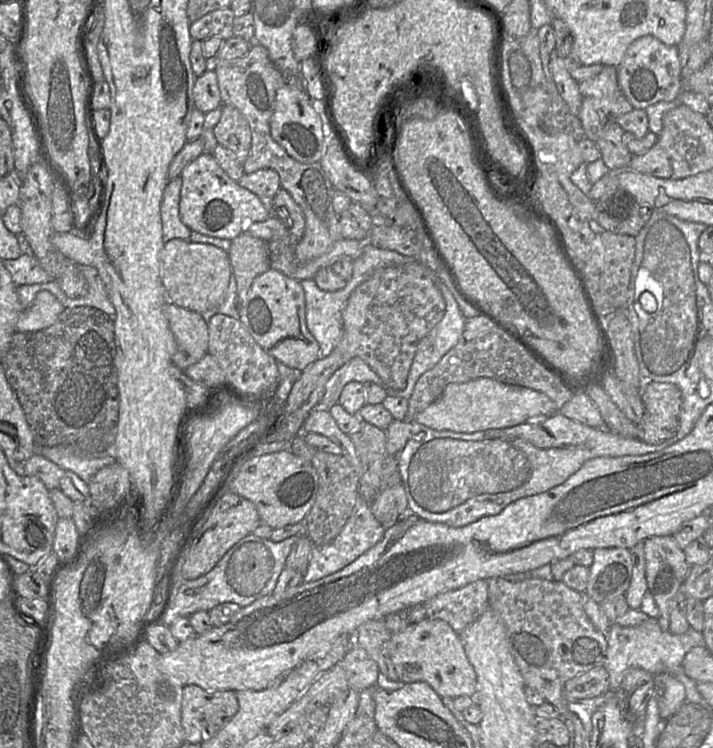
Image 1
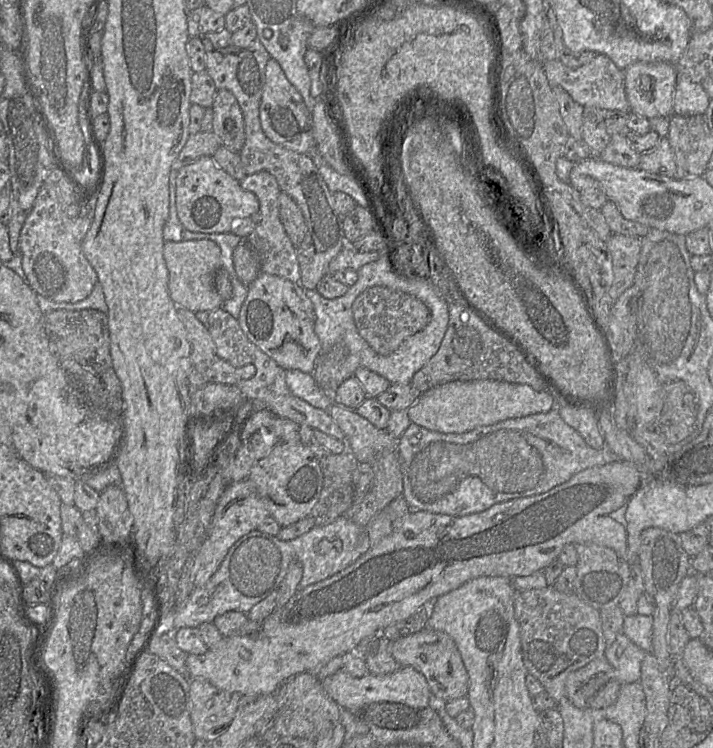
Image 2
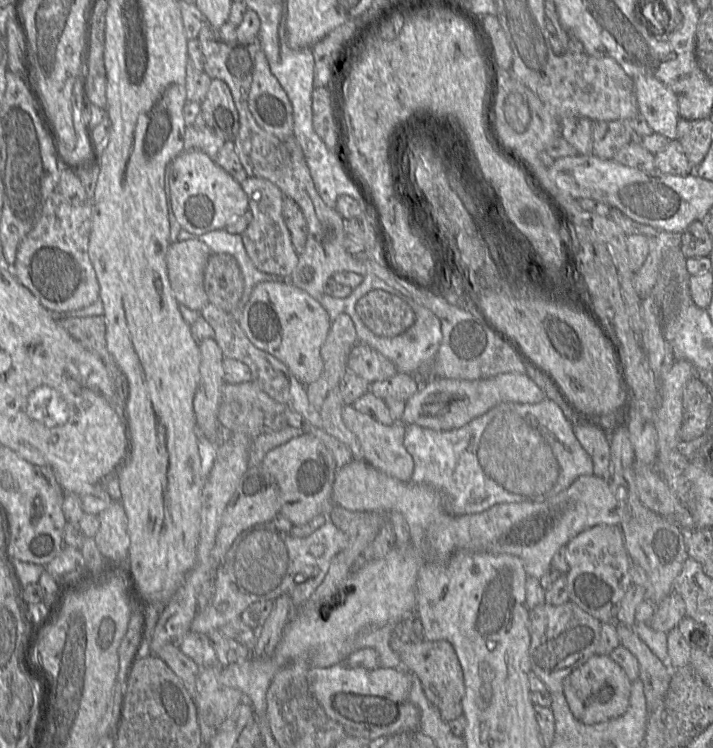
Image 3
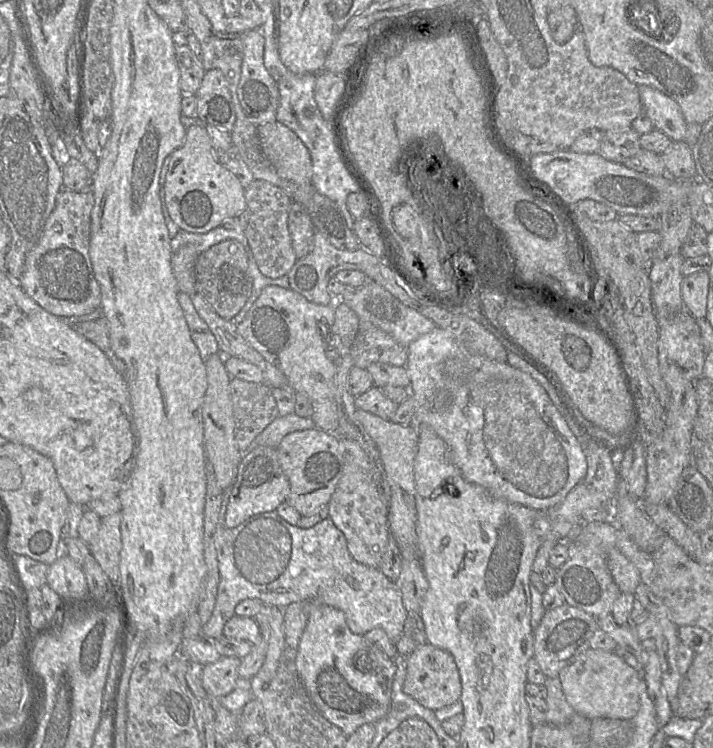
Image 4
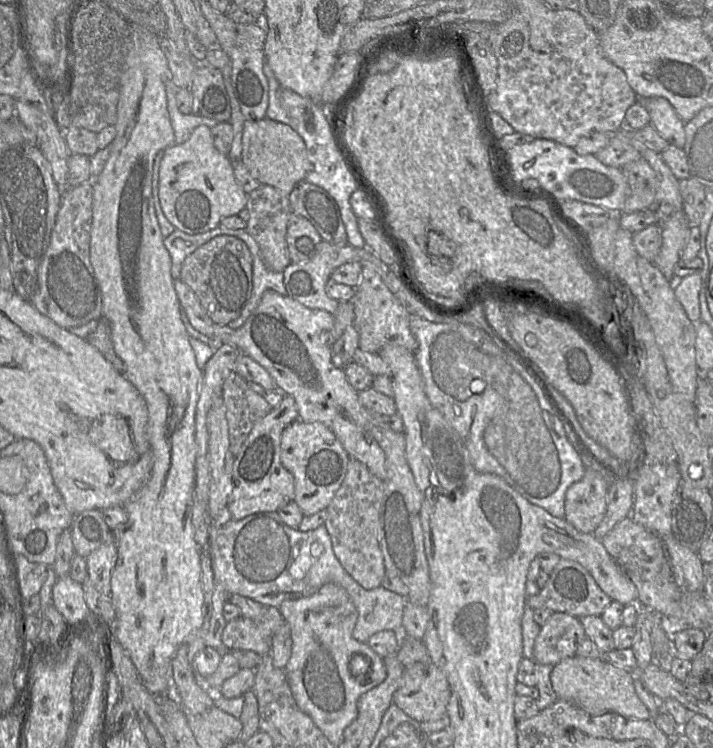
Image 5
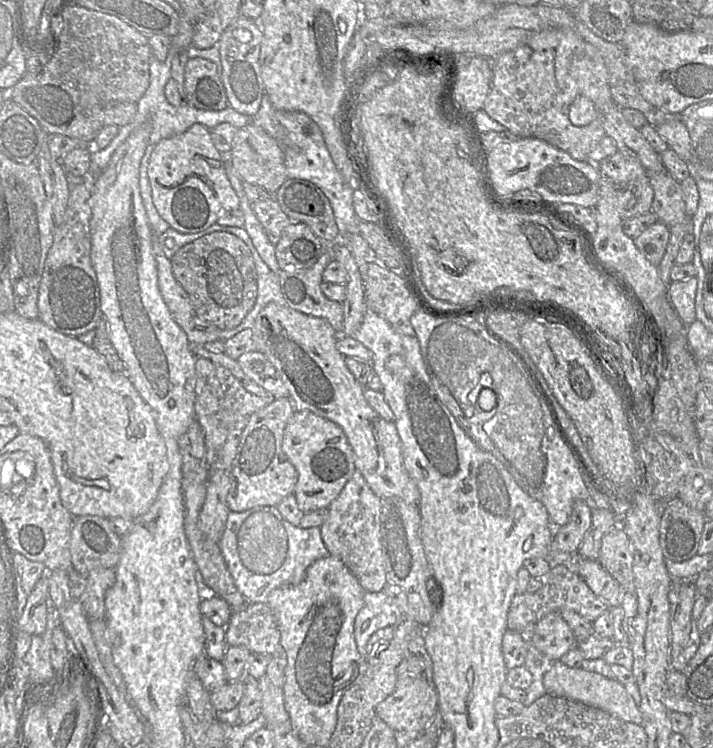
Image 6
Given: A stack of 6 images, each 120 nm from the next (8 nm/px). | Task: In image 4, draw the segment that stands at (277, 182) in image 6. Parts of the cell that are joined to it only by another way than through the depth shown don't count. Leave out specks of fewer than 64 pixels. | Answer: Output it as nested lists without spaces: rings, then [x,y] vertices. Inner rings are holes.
[[[275,120],[257,126],[257,135],[262,153],[280,177],[298,184],[311,182],[310,152],[290,128]]]

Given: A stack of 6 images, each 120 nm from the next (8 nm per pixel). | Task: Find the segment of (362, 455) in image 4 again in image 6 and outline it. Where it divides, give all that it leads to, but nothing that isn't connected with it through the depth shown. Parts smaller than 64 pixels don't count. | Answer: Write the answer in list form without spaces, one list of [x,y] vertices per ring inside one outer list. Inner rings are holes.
[[[354,471],[350,480],[329,505],[328,516],[319,527],[330,555],[339,558],[367,592],[379,592],[387,583],[380,541],[381,499],[370,489],[361,473]]]

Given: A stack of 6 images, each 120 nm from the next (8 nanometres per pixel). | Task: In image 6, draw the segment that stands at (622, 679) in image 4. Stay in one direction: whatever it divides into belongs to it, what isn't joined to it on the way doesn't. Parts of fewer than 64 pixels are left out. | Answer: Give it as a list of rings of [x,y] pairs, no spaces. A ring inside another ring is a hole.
[[[560,660],[553,662],[552,667],[543,677],[543,685],[547,693],[558,697],[578,701],[637,725],[642,723],[642,714],[634,698],[626,691],[618,680],[609,679],[601,674],[586,671],[582,668],[570,668]]]

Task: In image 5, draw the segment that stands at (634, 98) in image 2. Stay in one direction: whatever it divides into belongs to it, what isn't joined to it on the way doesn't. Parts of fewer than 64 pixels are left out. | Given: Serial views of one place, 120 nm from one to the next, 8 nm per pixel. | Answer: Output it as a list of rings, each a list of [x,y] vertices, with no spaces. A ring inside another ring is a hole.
[[[663,97],[638,99],[643,101],[650,115],[650,123],[670,145],[684,148],[686,142],[685,123],[670,102]]]

